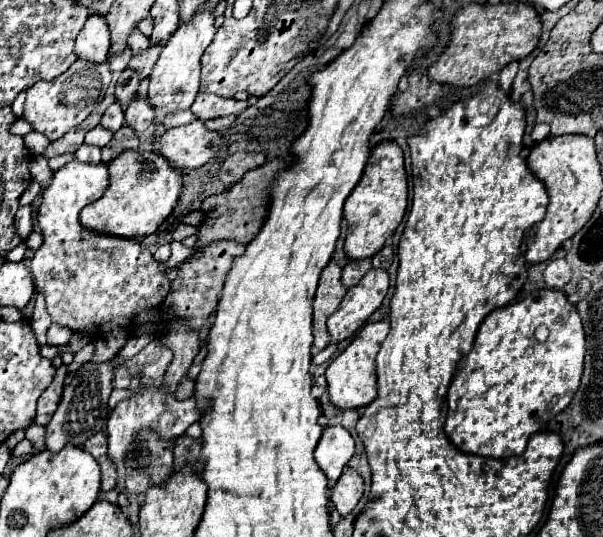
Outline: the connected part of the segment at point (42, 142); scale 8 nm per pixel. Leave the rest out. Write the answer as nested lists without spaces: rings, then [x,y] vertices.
[[[37,131],[27,133],[23,139],[25,139],[25,147],[27,147],[31,153],[43,153],[45,147],[51,143],[43,133]]]

